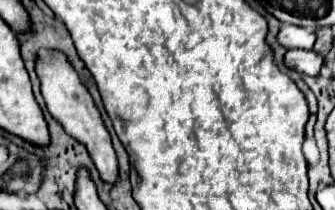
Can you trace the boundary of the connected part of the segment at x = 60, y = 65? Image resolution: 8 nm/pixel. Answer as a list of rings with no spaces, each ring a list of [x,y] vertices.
[[[52,51],[50,55],[52,55],[50,63],[44,63],[42,59],[38,59],[38,65],[36,65],[38,77],[42,81],[42,97],[46,101],[46,107],[52,113],[52,117],[58,119],[62,123],[62,127],[72,137],[76,137],[80,143],[84,143],[88,147],[88,151],[94,159],[94,165],[98,167],[102,179],[108,181],[108,183],[114,183],[116,177],[118,177],[118,161],[116,161],[116,153],[114,153],[114,147],[112,147],[112,141],[110,141],[110,133],[106,131],[106,127],[102,123],[102,117],[100,117],[96,105],[94,105],[90,93],[80,83],[78,73],[68,63],[68,59],[58,51]]]

